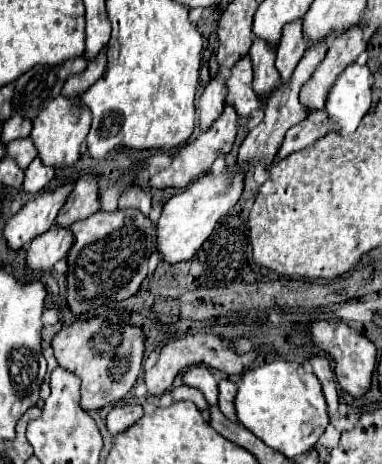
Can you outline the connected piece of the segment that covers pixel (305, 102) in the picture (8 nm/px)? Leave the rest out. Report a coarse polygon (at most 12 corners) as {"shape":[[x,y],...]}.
{"shape":[[362,26],[336,36],[300,92],[308,112],[324,110],[342,70],[364,50]]}

